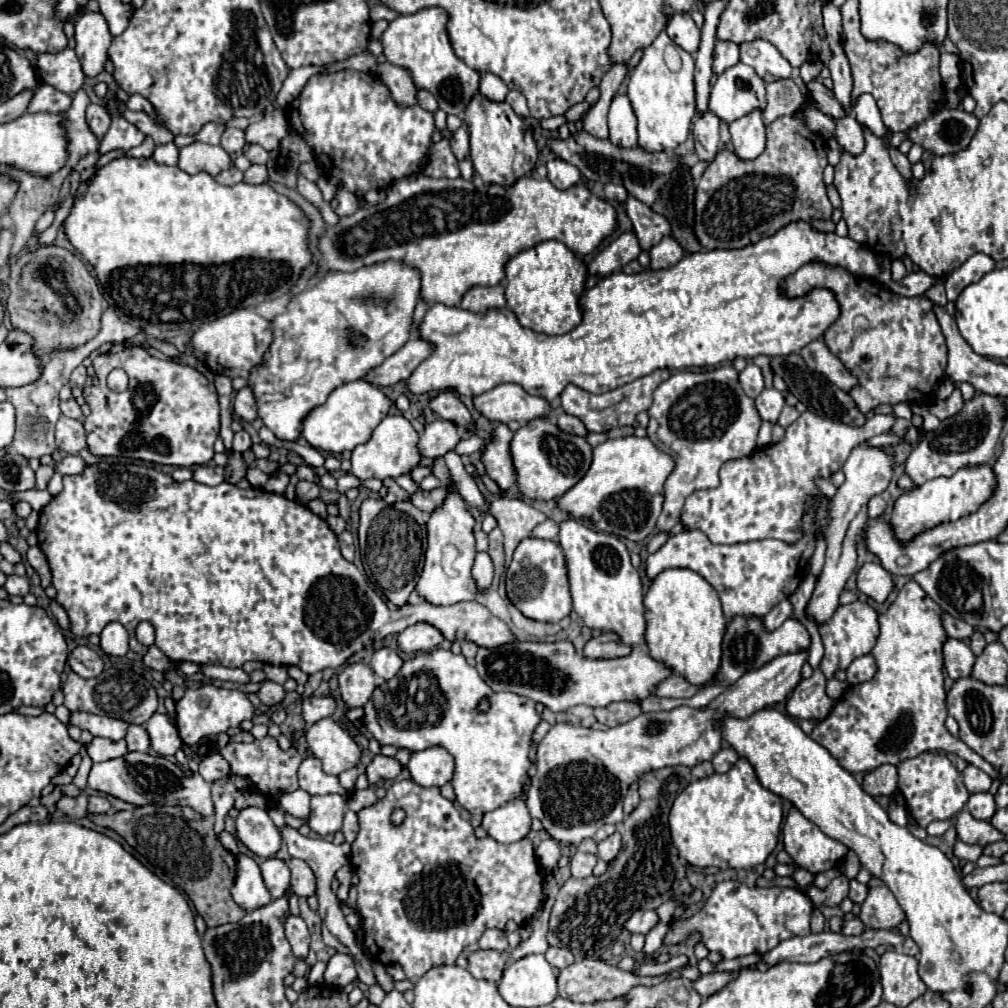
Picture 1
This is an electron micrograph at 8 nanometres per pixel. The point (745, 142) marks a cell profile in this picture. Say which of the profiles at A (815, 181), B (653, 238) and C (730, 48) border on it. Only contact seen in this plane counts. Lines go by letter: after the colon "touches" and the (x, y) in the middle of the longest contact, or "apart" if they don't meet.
A: touches (756, 155)
B: apart
C: apart

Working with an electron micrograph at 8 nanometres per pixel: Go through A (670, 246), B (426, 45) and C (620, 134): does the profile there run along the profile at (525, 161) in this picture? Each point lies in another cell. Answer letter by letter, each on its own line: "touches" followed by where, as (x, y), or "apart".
A: apart
B: touches (469, 102)
C: apart

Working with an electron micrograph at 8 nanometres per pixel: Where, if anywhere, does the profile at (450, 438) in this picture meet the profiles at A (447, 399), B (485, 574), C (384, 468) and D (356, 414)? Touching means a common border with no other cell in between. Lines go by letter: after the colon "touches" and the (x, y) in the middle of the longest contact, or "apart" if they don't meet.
A: touches (450, 421)
B: apart
C: touches (418, 446)
D: apart

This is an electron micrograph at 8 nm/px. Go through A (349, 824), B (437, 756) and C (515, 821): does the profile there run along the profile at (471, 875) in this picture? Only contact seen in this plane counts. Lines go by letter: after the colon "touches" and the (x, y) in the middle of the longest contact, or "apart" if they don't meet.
A: touches (358, 828)
B: touches (422, 785)
C: touches (505, 843)

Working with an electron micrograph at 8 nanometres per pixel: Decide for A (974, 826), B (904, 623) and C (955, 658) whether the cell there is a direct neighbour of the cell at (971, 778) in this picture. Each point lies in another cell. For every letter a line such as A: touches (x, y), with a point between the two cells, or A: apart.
A: apart
B: touches (981, 769)
C: apart

